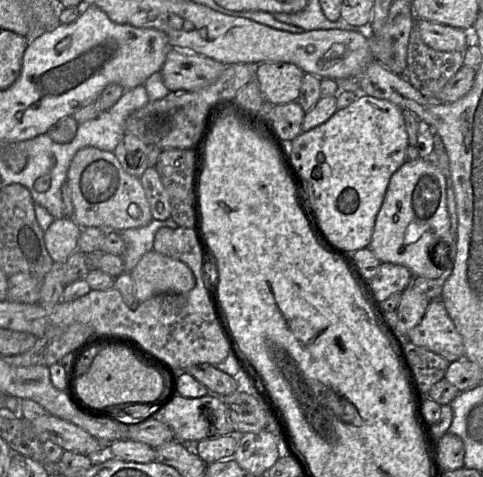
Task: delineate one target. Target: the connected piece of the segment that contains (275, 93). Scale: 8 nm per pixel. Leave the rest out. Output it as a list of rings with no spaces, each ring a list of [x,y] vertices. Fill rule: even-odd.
[[[263,62],[255,66],[255,81],[268,104],[297,101],[304,72],[292,63]]]

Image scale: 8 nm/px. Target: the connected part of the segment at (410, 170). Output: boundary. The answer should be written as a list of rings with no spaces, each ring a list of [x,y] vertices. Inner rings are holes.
[[[420,157],[405,161],[392,174],[368,247],[381,263],[405,266],[413,279],[438,278],[447,264],[447,257],[455,258],[455,237],[447,212],[445,177],[434,161]],[[440,255],[443,255],[444,264],[437,262]]]

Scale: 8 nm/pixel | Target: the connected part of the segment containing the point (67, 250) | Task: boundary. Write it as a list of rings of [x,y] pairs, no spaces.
[[[71,217],[54,219],[44,232],[47,251],[54,262],[65,263],[78,249],[81,227]]]

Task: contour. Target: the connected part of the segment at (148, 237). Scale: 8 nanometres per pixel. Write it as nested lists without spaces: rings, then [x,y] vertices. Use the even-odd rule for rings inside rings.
[[[172,218],[167,220],[152,219],[147,225],[139,228],[129,228],[118,232],[126,245],[122,257],[124,261],[124,273],[131,273],[141,257],[153,250],[154,237],[158,229],[169,227],[175,229],[178,225]]]

